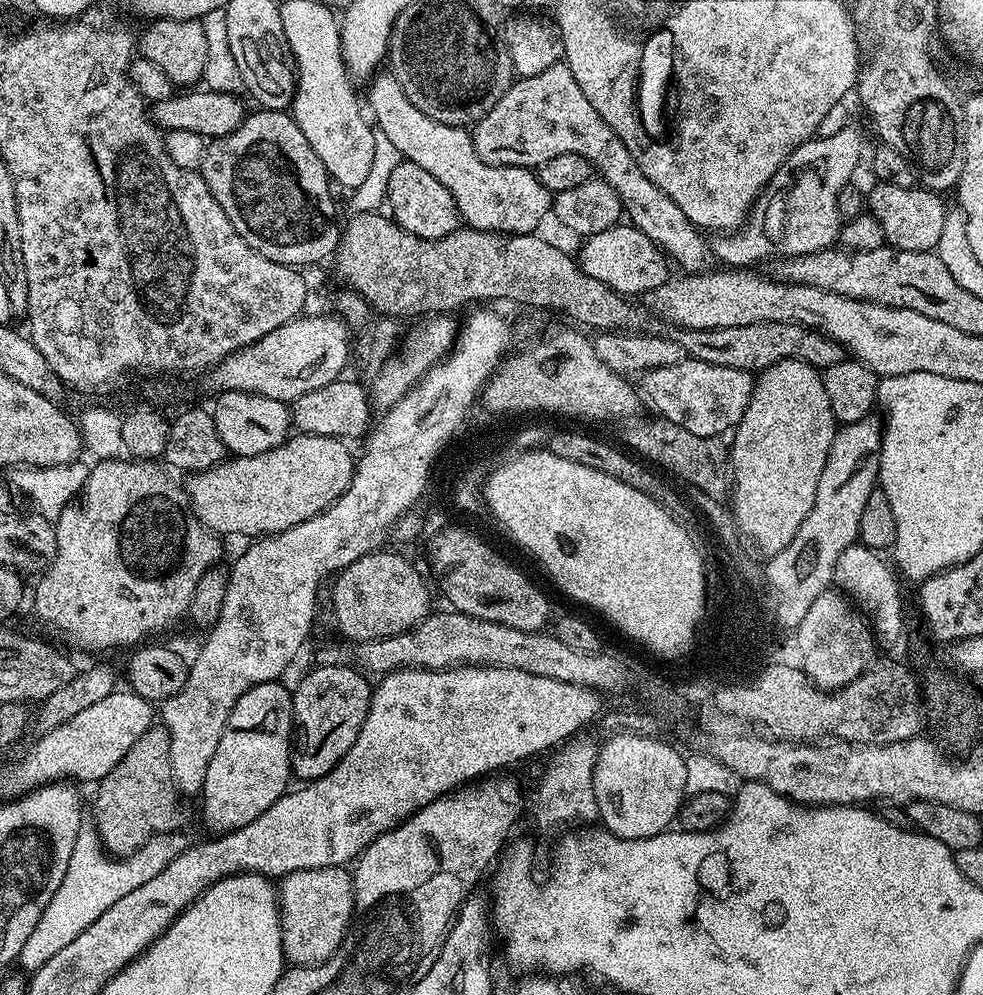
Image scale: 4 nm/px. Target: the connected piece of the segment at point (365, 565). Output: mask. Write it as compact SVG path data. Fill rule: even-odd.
M373 550L359 556L357 560L350 566L340 569L338 575L335 577L336 585L332 588L332 608L336 611L336 624L340 627L340 632L344 636L349 636L352 642L363 642L366 640L374 640L382 636L396 636L399 632L408 632L416 624L420 624L424 619L430 615L430 607L428 608L428 584L420 577L420 572L407 560L404 556L399 556L396 552L384 552L385 550Z

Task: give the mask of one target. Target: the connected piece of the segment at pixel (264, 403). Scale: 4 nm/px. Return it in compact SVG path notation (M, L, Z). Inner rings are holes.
M222 392L215 397L216 408L211 409L218 438L232 456L253 456L274 450L283 444L293 431L292 413L283 400L256 396L252 392Z

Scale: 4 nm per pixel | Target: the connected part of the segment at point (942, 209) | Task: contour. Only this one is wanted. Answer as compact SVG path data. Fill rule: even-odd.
M877 183L876 189L866 196L867 211L884 228L884 239L898 250L931 252L939 249L942 226L948 217L948 208L937 193L923 187L903 188L893 184Z

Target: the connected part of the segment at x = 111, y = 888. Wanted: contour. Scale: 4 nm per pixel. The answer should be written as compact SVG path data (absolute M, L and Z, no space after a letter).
M81 827L78 838L74 842L74 854L70 854L70 866L66 866L66 878L62 878L62 886L54 890L54 898L50 898L50 906L42 910L42 918L38 918L38 926L34 926L30 938L26 938L26 946L22 946L18 964L28 968L29 973L37 972L58 950L70 946L90 922L98 922L114 902L126 898L133 890L142 886L142 882L150 882L154 874L162 874L178 854L182 854L190 846L190 840L184 837L183 831L166 832L163 836L152 836L132 856L113 858L104 851L100 836L95 827Z

